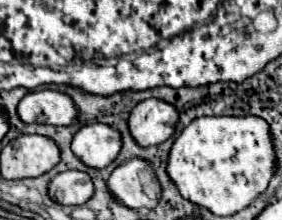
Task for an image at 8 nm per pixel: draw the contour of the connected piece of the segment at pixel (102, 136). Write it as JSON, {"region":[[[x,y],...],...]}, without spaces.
{"region":[[[105,124],[83,126],[71,140],[71,152],[89,168],[109,166],[121,150],[119,134]]]}

